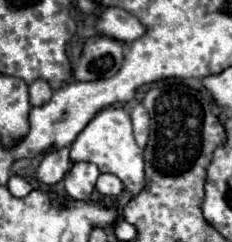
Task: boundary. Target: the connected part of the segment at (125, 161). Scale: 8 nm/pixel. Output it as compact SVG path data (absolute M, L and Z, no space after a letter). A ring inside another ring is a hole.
M106 108L104 112L100 112L92 120L92 124L88 124L88 128L84 128L84 132L80 132L80 136L70 146L70 160L92 162L100 168L100 172L110 172L118 176L132 196L136 196L144 188L142 148L134 142L130 114L124 108Z

